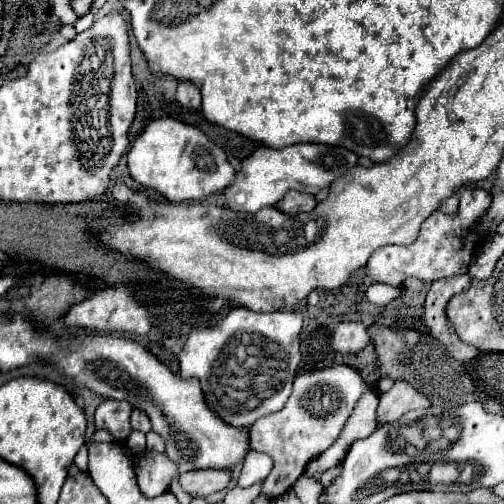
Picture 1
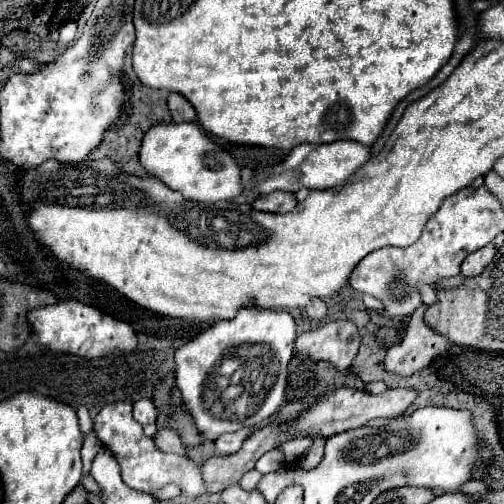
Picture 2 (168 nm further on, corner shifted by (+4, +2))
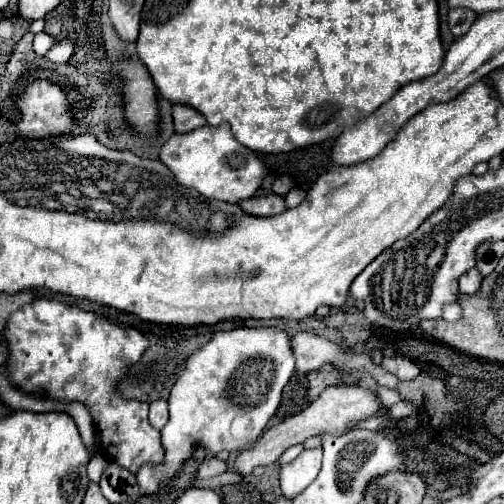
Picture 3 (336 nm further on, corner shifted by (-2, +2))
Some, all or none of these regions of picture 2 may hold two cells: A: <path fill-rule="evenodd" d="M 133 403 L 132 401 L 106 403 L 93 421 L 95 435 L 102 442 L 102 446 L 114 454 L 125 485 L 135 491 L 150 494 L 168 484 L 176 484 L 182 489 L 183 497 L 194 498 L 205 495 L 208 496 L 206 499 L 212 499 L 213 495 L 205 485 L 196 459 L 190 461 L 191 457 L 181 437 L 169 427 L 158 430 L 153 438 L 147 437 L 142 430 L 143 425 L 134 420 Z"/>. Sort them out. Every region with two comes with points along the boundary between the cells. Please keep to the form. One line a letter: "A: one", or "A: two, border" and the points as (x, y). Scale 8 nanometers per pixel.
A: two, border (153, 438), (158, 449), (168, 453), (188, 456)

